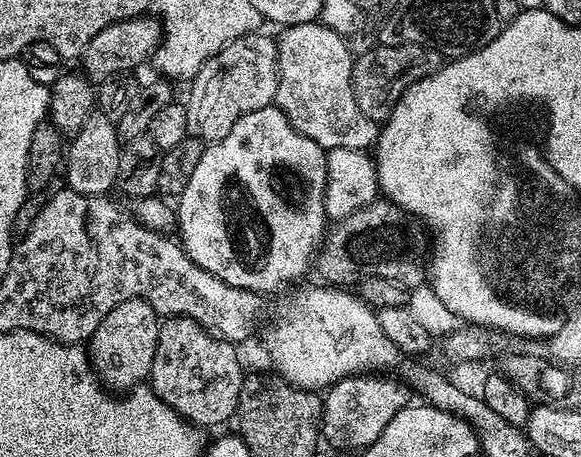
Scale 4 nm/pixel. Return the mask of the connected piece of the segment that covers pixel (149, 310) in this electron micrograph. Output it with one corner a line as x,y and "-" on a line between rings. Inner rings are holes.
128,298
128,302
120,302
120,306
96,326
88,341
88,355
99,380
107,389
122,394
139,387
149,377
152,358
156,358
159,323
159,314
152,305
140,298

